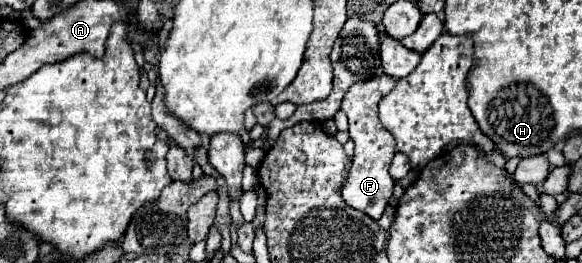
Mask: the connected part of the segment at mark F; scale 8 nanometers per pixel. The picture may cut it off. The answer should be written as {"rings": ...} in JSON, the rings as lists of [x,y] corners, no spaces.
{"rings":[[[381,75],[371,81],[363,81],[359,85],[353,85],[341,103],[341,109],[349,117],[349,137],[355,143],[353,165],[351,165],[345,185],[341,189],[341,195],[349,207],[367,213],[371,219],[379,219],[383,215],[389,199],[393,197],[393,187],[395,187],[395,181],[389,175],[389,167],[391,167],[391,161],[395,155],[395,139],[381,125],[381,121],[377,117],[377,105],[393,89],[393,85],[395,85],[395,81],[389,75]]]}

